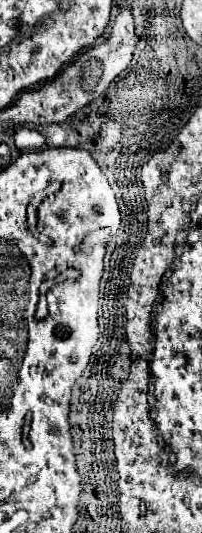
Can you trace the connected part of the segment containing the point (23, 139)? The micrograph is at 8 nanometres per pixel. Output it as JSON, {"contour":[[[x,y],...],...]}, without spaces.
{"contour":[[[19,130],[17,132],[17,148],[19,150],[39,150],[45,144],[45,136],[37,130]]]}

